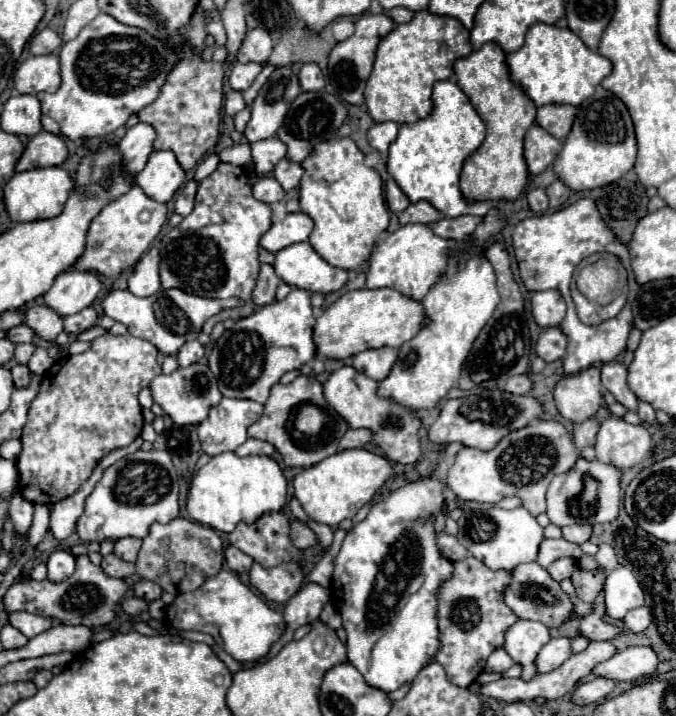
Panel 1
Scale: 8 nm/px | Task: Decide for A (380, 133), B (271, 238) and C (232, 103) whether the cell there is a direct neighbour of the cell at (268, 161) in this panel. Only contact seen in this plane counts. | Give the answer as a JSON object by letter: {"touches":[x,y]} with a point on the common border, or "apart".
{"A":"apart","B":"apart","C":"apart"}

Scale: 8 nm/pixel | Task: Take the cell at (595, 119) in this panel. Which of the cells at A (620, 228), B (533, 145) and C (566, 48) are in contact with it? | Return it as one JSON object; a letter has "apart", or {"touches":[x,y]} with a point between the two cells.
{"A":{"touches":[607,183]},"B":{"touches":[558,153]},"C":{"touches":[591,95]}}

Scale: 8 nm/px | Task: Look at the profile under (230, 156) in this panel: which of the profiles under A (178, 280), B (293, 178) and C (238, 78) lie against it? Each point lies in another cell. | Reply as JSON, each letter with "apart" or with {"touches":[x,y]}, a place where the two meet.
{"A":{"touches":[236,165]},"B":"apart","C":"apart"}

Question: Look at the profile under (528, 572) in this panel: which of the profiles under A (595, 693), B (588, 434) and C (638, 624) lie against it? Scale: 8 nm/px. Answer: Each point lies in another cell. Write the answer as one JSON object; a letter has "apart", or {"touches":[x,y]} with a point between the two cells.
{"A":"apart","B":"apart","C":"apart"}

